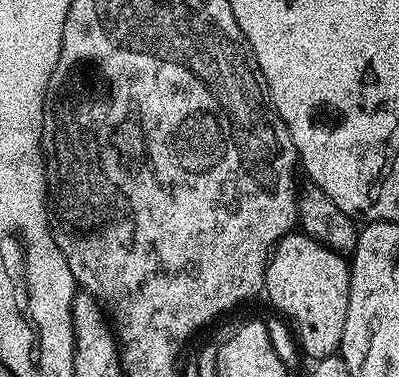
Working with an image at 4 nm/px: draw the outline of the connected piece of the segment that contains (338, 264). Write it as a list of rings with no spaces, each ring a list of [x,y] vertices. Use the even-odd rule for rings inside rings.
[[[301,233],[285,235],[275,243],[266,265],[264,295],[294,322],[298,343],[310,361],[327,359],[341,348],[349,292],[350,264],[339,252]]]

